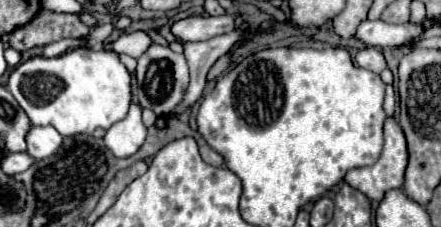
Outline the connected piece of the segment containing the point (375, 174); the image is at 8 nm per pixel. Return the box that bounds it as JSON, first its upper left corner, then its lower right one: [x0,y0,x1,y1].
[345,116,407,200]

